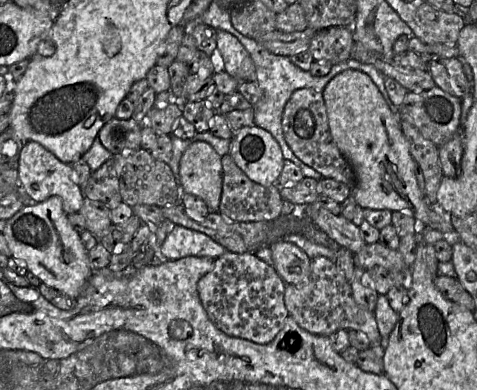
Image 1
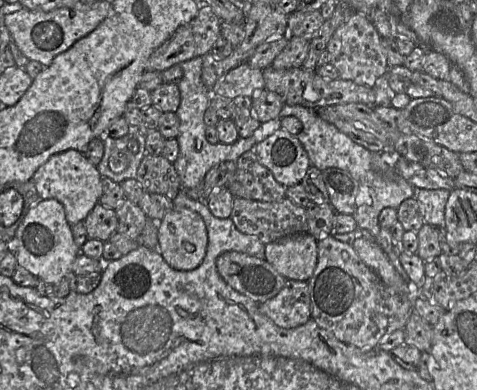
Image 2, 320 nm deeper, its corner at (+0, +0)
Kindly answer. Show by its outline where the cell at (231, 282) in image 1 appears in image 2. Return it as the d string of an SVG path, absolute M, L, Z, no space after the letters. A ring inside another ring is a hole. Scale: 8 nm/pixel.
M288 279L276 296L259 304L259 310L281 328L304 325L311 319L308 282Z

